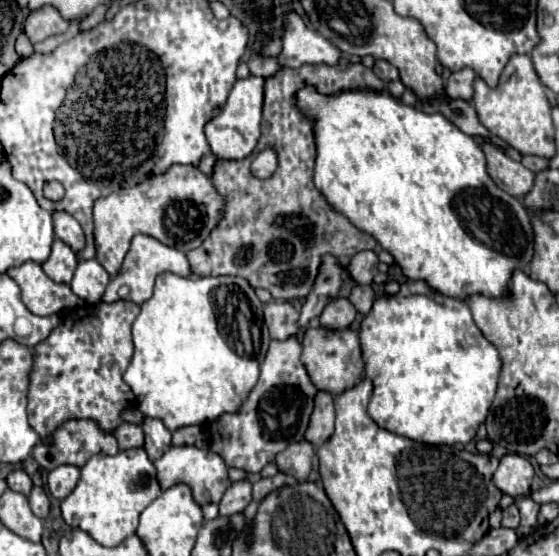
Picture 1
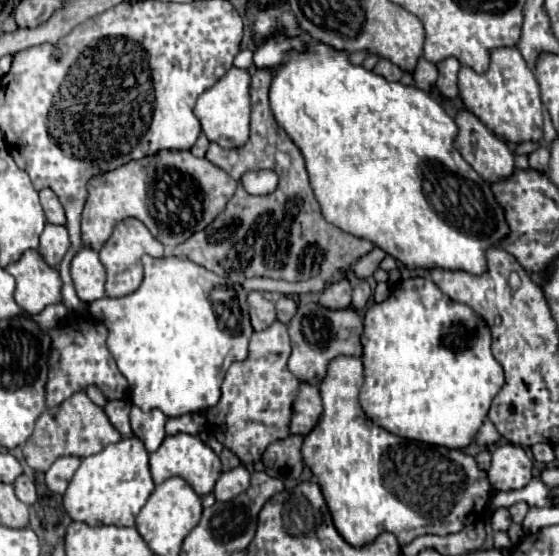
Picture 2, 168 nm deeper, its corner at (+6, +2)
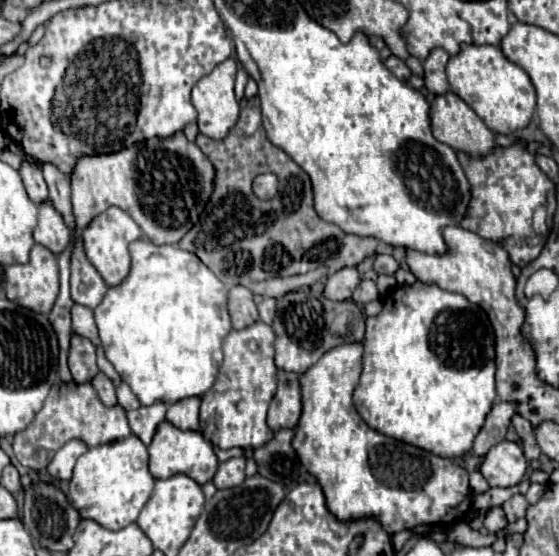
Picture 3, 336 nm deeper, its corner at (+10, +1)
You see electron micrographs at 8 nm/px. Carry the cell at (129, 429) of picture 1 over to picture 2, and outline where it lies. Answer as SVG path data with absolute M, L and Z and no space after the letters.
M108 401L106 409L104 409L110 423L120 431L122 437L132 437L132 429L130 429L130 421L128 421L130 407L132 405L128 401Z

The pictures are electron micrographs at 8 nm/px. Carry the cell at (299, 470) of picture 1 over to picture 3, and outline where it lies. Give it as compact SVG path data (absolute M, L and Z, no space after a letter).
M278 430L270 442L254 450L254 460L258 464L258 474L268 480L280 482L284 486L294 486L298 480L298 456L292 448L292 430Z

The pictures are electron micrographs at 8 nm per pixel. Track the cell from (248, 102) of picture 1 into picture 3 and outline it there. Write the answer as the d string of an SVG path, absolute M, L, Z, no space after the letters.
M232 58L218 64L210 74L198 80L198 84L192 88L192 104L198 110L198 128L202 134L210 138L224 138L228 130L238 120L238 100L234 96L234 78L236 78L236 62Z

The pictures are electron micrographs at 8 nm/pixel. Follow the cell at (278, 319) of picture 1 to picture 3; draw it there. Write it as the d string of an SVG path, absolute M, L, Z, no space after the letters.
M234 286L228 290L228 308L232 328L240 330L258 320L258 308L252 300L252 292L246 286Z

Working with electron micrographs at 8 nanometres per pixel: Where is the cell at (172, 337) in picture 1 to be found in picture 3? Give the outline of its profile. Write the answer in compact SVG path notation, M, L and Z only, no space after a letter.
M140 238L130 242L130 256L132 264L128 276L118 286L108 288L100 306L94 308L94 320L106 358L144 406L154 402L172 404L182 398L202 396L216 380L222 364L222 340L232 330L230 312L226 308L226 286L198 256L174 244L156 246L148 238Z

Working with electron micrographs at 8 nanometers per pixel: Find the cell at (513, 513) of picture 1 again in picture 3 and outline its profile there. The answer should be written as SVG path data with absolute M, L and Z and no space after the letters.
M500 506L488 510L488 514L486 514L486 518L484 518L484 526L486 526L488 532L498 532L498 530L502 530L506 524L508 524L508 520L506 520L506 516L504 516L504 512L502 512Z

